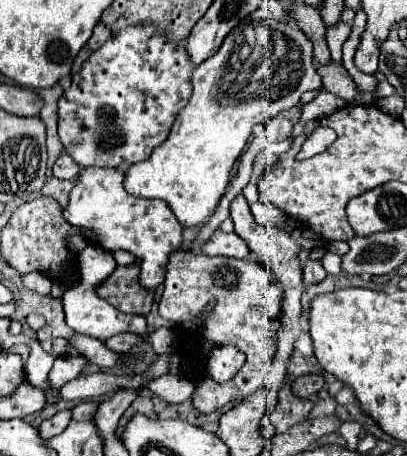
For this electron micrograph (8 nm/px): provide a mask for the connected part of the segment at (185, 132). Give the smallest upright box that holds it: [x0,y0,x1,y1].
[124,18,322,228]

